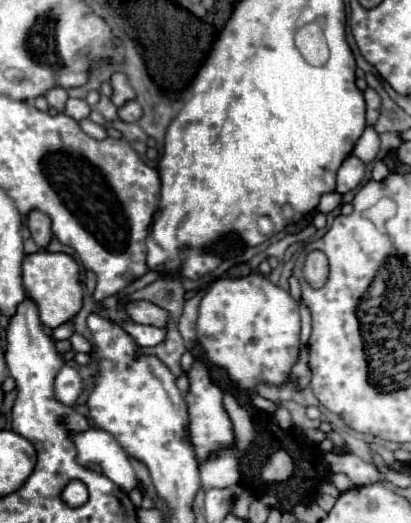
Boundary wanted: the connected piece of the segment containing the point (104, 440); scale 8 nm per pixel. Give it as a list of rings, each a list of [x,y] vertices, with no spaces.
[[[89,428],[87,432],[73,434],[77,448],[77,462],[93,468],[115,482],[123,492],[131,492],[135,484],[133,468],[123,448],[101,428]]]

